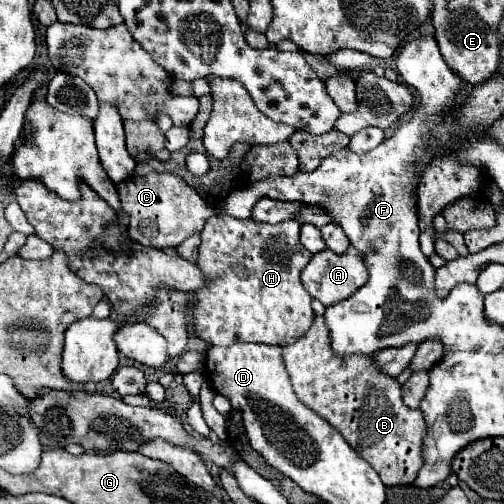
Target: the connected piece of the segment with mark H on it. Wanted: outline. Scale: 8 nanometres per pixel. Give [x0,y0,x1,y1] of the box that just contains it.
[191,213,315,347]

